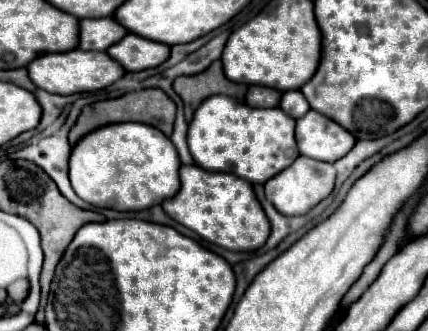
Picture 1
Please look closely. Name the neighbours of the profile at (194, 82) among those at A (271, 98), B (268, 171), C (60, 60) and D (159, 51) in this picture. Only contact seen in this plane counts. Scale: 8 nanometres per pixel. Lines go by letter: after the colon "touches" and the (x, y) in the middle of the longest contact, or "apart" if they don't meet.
A: touches (245, 94)
B: touches (215, 95)
C: apart
D: apart

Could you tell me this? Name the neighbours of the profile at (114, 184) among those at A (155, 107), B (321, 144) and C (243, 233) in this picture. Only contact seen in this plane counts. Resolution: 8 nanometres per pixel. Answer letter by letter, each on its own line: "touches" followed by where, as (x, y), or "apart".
A: touches (124, 122)
B: apart
C: touches (179, 188)

